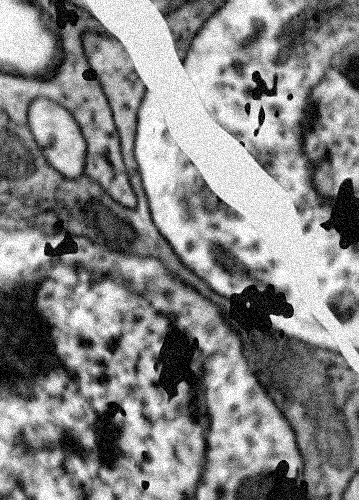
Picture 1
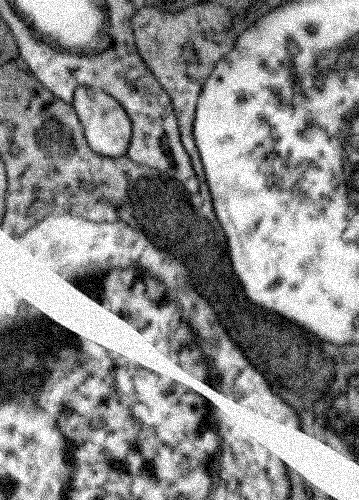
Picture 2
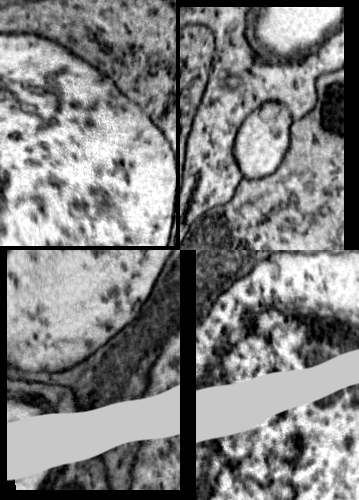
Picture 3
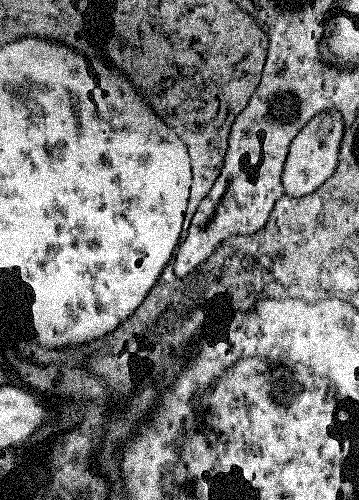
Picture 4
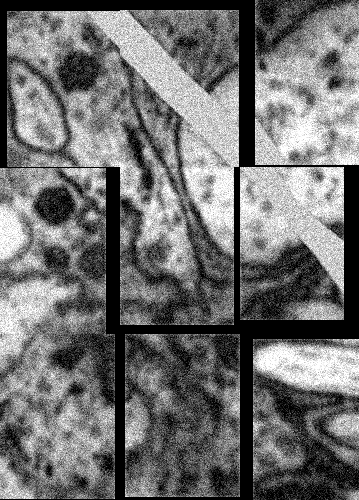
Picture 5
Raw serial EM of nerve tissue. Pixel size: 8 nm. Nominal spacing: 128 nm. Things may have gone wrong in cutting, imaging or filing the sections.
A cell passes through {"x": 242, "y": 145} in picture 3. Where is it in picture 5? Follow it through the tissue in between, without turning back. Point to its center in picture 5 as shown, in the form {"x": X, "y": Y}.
{"x": 37, "y": 115}

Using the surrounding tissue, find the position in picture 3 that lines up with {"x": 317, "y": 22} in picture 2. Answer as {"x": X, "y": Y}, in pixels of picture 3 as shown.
{"x": 37, "y": 54}

